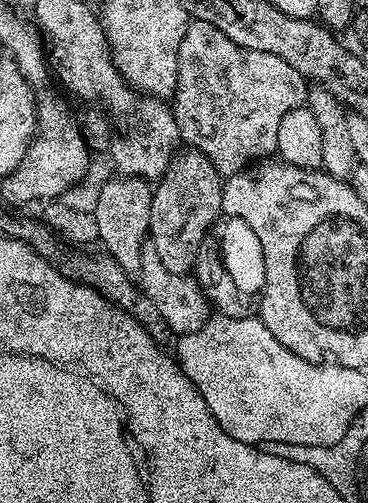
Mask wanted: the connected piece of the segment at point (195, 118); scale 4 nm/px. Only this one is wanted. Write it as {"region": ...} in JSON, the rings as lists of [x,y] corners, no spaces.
{"region":[[[189,21],[186,36],[178,48],[178,84],[170,107],[176,116],[180,137],[193,150],[200,150],[214,164],[221,176],[237,174],[249,166],[268,160],[276,154],[278,127],[282,116],[308,101],[309,83],[286,60],[278,60],[270,52],[242,48],[230,40],[214,24]]]}

